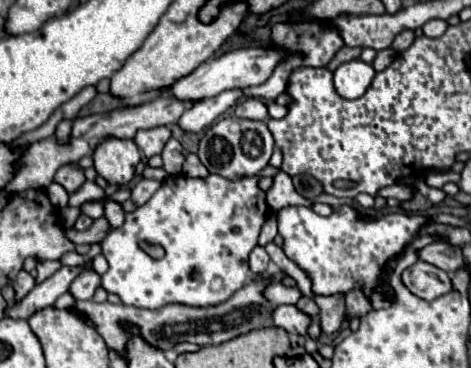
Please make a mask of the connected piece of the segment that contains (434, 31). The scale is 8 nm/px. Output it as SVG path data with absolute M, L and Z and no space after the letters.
M430 20L430 22L426 22L422 26L422 32L428 38L438 38L438 36L442 36L446 32L446 28L448 28L446 20Z

